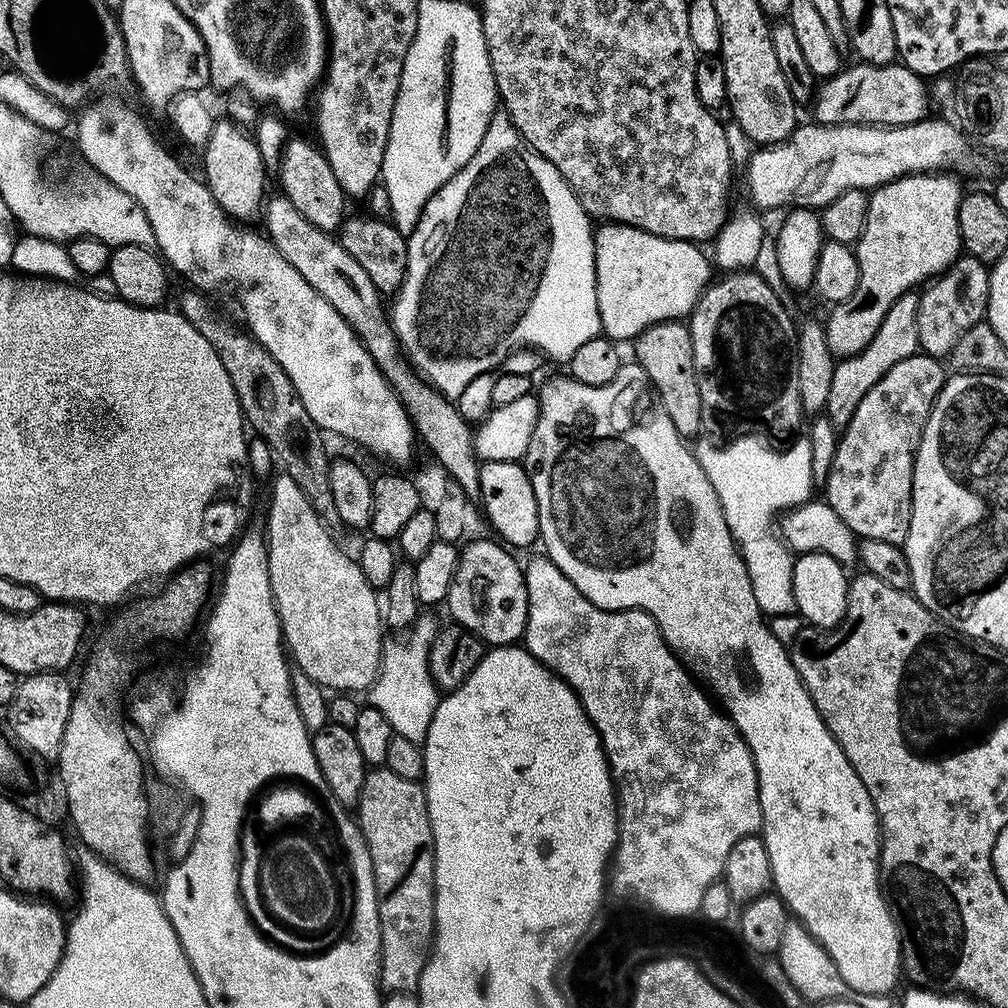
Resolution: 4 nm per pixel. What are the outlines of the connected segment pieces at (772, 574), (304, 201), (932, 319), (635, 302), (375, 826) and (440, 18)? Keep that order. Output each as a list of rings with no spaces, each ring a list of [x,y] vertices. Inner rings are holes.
[[[740,436],[725,448],[715,448],[712,444],[695,445],[694,455],[702,470],[706,470],[706,478],[710,478],[714,494],[718,494],[726,526],[744,559],[760,611],[768,618],[796,612],[792,577],[794,556],[782,543],[772,515],[791,510],[812,496],[810,442],[800,438],[789,448],[775,452],[752,436]]]
[[[289,139],[283,147],[282,159],[278,165],[280,184],[283,195],[308,219],[317,230],[332,234],[339,229],[346,219],[344,200],[346,194],[334,178],[334,170],[330,170],[330,162],[324,157],[323,151],[315,143],[307,144],[304,140]]]
[[[965,255],[963,258],[956,260],[946,272],[935,277],[923,289],[924,293],[919,293],[916,304],[916,329],[920,339],[920,348],[927,355],[937,358],[944,358],[953,351],[955,343],[964,338],[965,333],[981,323],[985,319],[988,310],[988,274],[990,268],[983,260],[975,260],[973,256]]]
[[[615,222],[601,223],[595,229],[594,239],[596,241],[596,301],[598,302],[598,310],[600,311],[600,326],[603,335],[613,342],[621,342],[620,340],[631,341],[633,338],[640,335],[642,325],[659,324],[668,322],[673,319],[675,312],[687,313],[689,309],[695,305],[698,299],[698,293],[709,283],[710,276],[707,276],[709,270],[712,270],[709,257],[703,256],[699,252],[697,245],[691,240],[667,240],[661,236],[655,236],[649,232],[643,232],[637,228],[632,228],[629,224],[617,224]]]
[[[386,766],[373,767],[370,772],[372,773],[369,776],[367,773],[363,777],[362,785],[358,790],[358,796],[360,792],[360,802],[356,820],[364,840],[367,842],[377,885],[382,888],[385,885],[385,889],[391,890],[399,884],[400,880],[406,878],[416,857],[424,860],[424,864],[428,864],[428,868],[436,868],[435,851],[431,848],[432,820],[428,817],[428,799],[425,798],[424,789],[417,781],[398,778],[398,774],[394,774]],[[415,838],[421,840],[427,848],[419,851],[418,846],[414,842]]]
[[[420,2],[417,3],[416,9],[418,10],[416,34],[419,39],[414,39],[410,42],[408,53],[404,59],[402,74],[400,75],[400,89],[396,95],[396,101],[394,102],[392,121],[390,122],[390,130],[388,131],[388,145],[386,146],[386,154],[382,158],[382,170],[380,171],[382,188],[384,184],[384,192],[388,195],[388,208],[392,211],[392,216],[390,215],[391,223],[395,224],[397,230],[400,231],[405,238],[411,236],[412,231],[416,229],[416,223],[419,222],[420,214],[424,210],[424,203],[426,203],[426,201],[478,150],[478,146],[482,142],[489,124],[491,124],[494,119],[494,113],[492,113],[492,111],[498,108],[498,89],[495,79],[488,78],[485,84],[480,84],[480,79],[483,78],[484,72],[486,76],[486,57],[488,55],[488,43],[484,37],[484,21],[481,13],[477,11],[477,9],[475,12],[468,4],[462,5],[461,8],[444,9],[427,8],[424,2]]]

